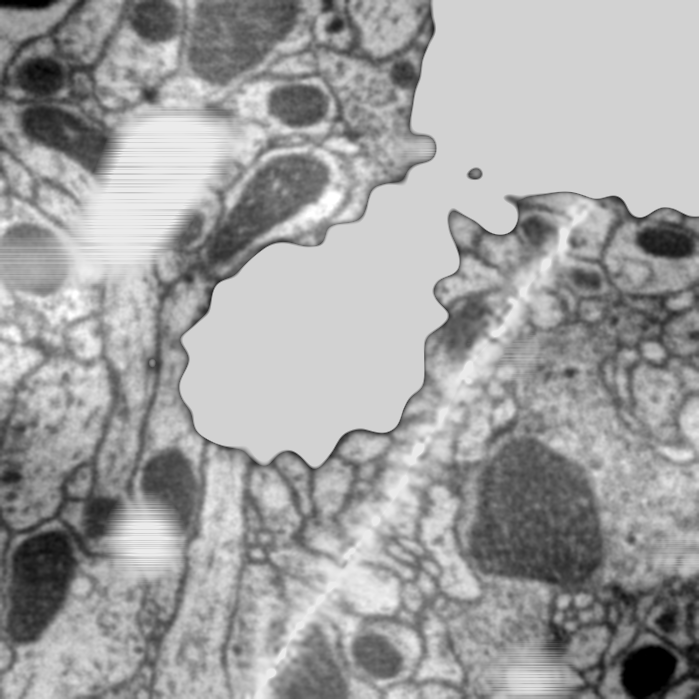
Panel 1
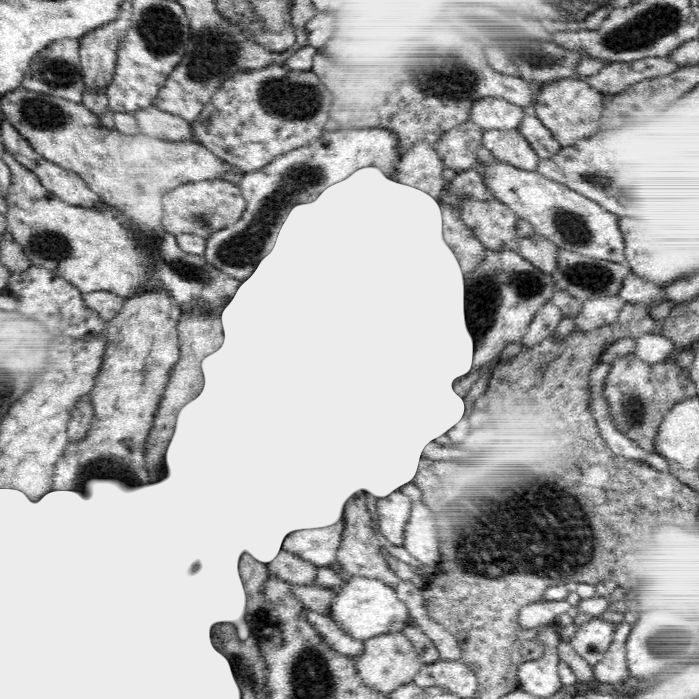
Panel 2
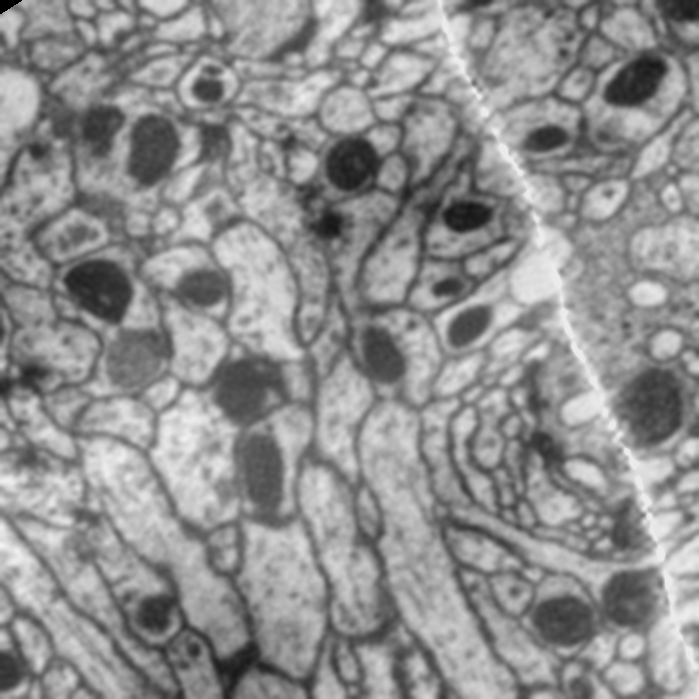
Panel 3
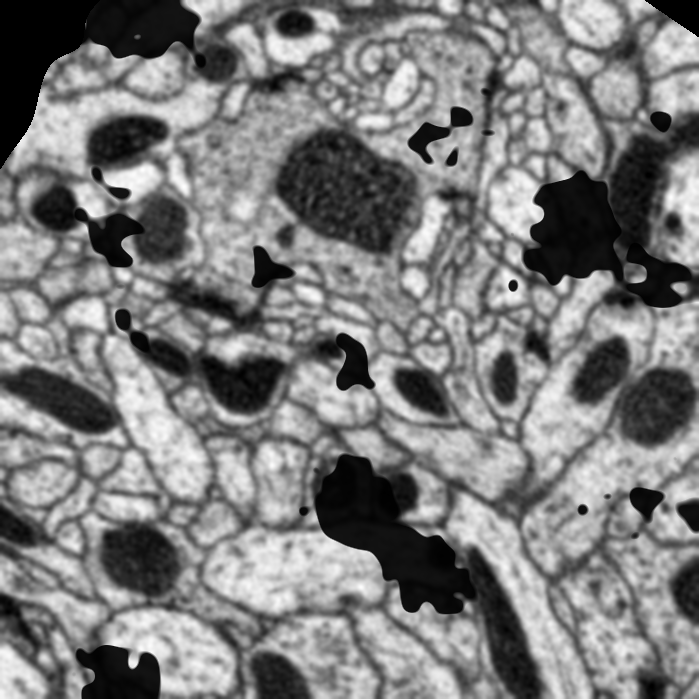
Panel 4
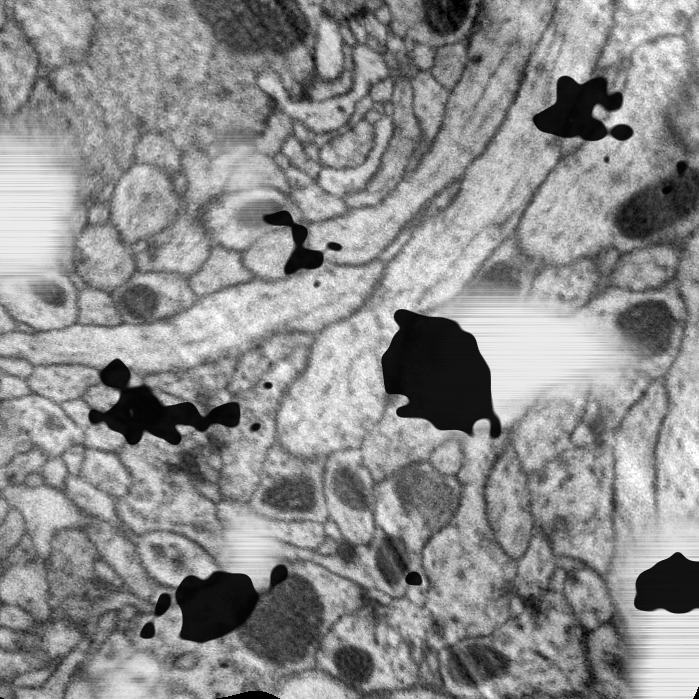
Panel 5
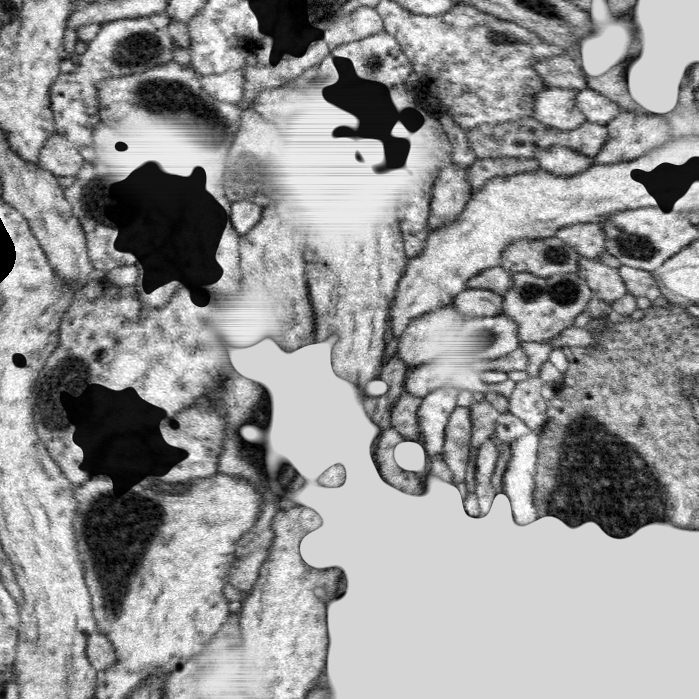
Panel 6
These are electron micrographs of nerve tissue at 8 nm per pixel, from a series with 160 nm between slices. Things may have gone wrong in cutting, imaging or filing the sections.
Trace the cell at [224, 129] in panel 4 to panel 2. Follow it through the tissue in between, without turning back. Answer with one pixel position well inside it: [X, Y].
[589, 520]

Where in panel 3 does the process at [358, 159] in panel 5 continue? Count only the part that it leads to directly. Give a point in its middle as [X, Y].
[487, 446]

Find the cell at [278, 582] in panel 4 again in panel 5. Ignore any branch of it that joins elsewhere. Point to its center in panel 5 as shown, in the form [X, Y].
[292, 488]

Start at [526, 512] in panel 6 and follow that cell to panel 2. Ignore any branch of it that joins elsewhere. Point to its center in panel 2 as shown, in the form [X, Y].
[419, 537]

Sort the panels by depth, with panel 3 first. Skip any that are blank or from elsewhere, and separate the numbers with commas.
3, 5, 6, 1, 2, 4

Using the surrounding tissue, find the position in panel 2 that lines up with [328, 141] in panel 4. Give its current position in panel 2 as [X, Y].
[556, 558]

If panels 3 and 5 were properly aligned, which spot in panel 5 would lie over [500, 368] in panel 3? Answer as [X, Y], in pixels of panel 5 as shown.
[264, 162]

